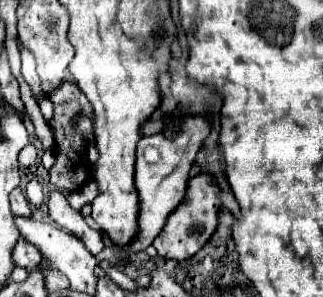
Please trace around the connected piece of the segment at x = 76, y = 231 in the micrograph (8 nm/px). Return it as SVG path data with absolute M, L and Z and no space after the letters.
M58 190L50 192L50 196L48 196L48 214L60 228L64 228L66 232L80 238L92 254L98 254L104 248L100 232L92 230L84 222L84 216L68 204L68 200L62 192L58 192Z

